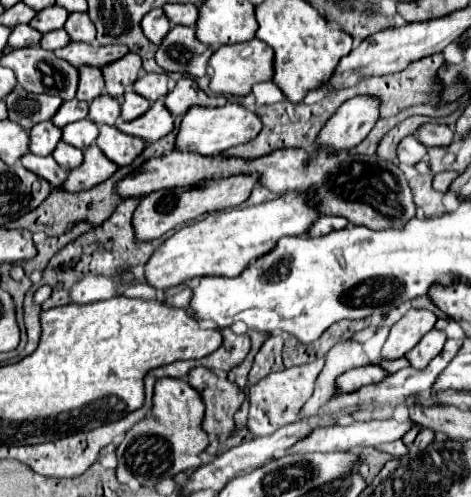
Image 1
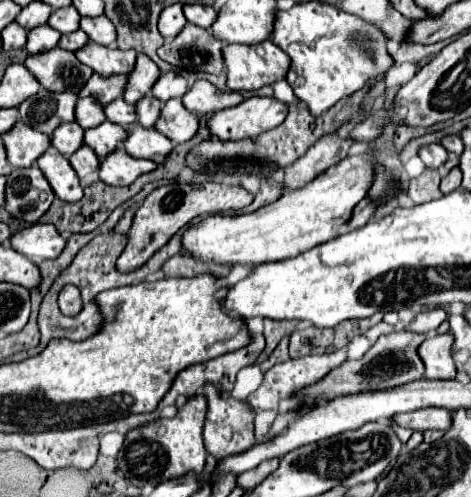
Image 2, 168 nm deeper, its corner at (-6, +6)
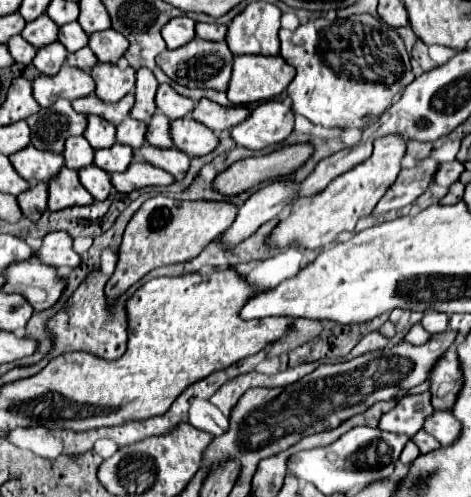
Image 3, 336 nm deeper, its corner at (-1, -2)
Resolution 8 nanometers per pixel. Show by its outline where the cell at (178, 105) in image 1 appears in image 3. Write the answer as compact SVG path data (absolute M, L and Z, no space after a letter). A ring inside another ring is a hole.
M203 98L201 102L197 102L195 110L193 110L193 118L201 124L205 124L207 128L211 128L213 132L223 132L223 130L231 130L237 124L241 124L243 120L249 118L249 108L245 106L219 106L207 98Z

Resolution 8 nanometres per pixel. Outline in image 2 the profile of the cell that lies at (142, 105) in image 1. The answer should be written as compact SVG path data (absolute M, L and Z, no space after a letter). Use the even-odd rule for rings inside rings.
M146 94L144 98L140 98L136 102L136 116L138 116L138 122L146 128L152 128L154 126L154 120L158 118L158 112L162 108L162 102L156 100L152 94Z

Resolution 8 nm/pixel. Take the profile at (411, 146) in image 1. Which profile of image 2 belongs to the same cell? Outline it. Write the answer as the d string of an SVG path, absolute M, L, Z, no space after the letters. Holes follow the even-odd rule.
M428 144L418 150L418 156L428 168L440 168L446 162L448 152L442 148L442 144Z

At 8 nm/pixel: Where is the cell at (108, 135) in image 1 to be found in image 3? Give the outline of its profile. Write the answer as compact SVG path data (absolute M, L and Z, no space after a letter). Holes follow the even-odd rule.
M145 144L145 148L135 152L135 156L137 154L141 154L145 158L145 162L173 174L177 180L185 178L187 170L189 170L189 162L191 162L191 158L177 148L165 148L163 150L163 148L149 148L149 144Z

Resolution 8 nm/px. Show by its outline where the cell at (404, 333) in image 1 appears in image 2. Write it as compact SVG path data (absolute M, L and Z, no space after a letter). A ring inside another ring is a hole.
M434 308L434 310L424 310L420 312L408 326L408 332L416 332L416 334L436 334L438 326L448 318L448 314L442 308Z

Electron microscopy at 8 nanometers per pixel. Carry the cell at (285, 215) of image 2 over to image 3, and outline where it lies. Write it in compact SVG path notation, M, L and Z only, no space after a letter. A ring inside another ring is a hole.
M389 134L375 140L373 154L351 168L349 172L337 176L323 192L309 200L297 200L291 208L289 218L281 220L281 224L273 230L269 242L275 248L289 248L289 246L303 246L309 250L323 248L331 244L341 232L353 232L359 218L369 216L377 202L385 196L389 186L397 180L401 172L401 158L407 150L407 138L401 134Z

